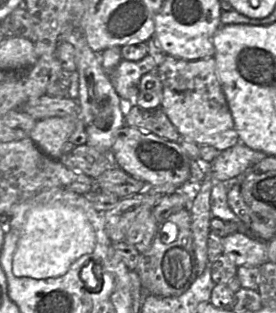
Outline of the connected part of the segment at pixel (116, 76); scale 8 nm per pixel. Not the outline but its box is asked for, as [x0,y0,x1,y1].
[108,55,156,116]

